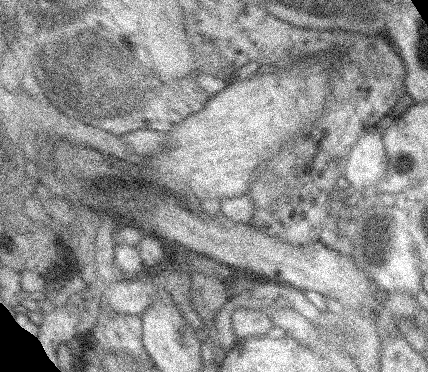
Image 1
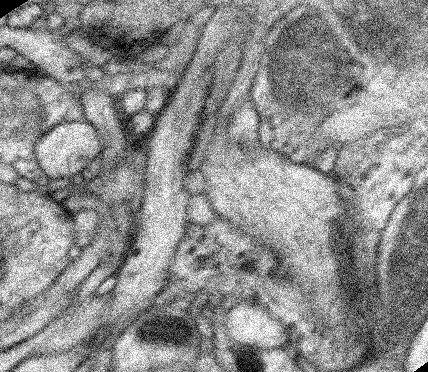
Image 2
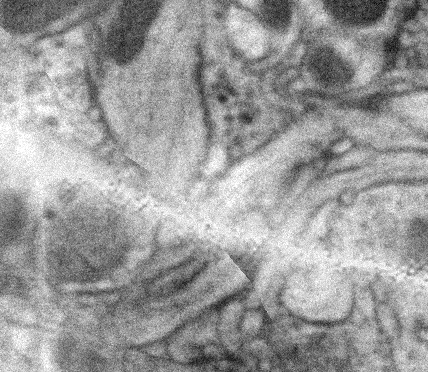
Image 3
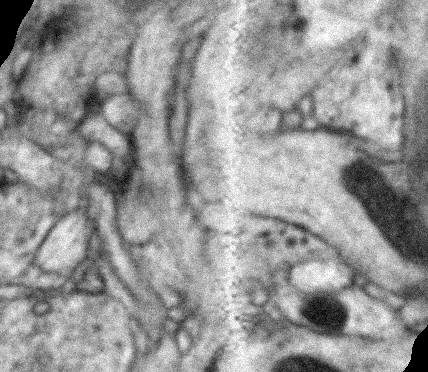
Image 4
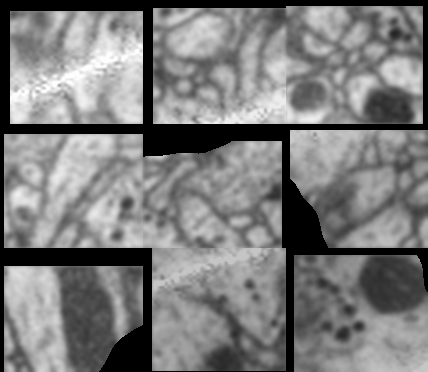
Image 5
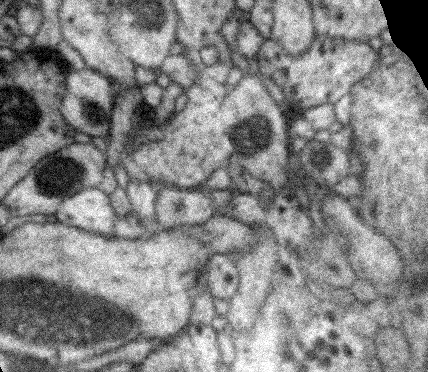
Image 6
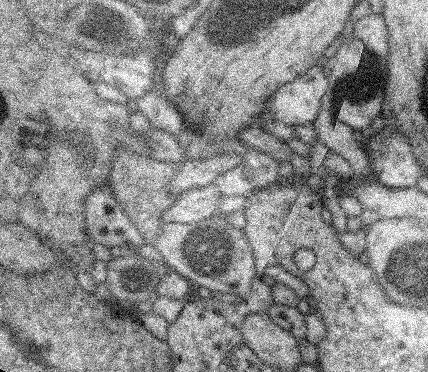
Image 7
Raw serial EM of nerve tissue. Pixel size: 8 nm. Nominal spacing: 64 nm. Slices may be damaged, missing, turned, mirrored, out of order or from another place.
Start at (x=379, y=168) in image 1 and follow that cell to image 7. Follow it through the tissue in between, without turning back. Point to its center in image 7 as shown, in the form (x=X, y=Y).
(x=298, y=104)

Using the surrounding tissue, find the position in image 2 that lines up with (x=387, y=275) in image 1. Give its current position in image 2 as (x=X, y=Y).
(x=128, y=346)

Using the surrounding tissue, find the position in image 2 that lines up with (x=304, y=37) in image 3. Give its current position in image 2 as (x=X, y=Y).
(x=208, y=341)

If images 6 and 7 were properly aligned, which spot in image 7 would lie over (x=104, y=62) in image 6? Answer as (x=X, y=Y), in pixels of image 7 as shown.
(x=407, y=201)

